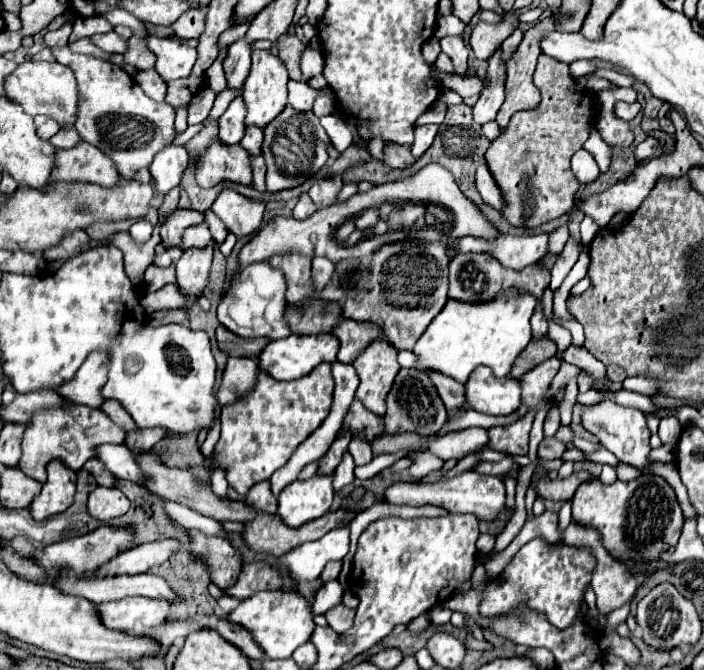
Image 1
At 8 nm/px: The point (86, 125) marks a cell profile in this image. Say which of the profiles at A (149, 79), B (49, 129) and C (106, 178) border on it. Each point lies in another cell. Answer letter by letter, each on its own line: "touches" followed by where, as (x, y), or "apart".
A: touches (145, 92)
B: apart
C: touches (106, 156)

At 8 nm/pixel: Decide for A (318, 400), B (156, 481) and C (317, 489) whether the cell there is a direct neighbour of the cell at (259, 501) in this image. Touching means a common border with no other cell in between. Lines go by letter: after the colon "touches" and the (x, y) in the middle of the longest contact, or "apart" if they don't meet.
A: touches (255, 485)
B: touches (249, 506)
C: touches (276, 505)

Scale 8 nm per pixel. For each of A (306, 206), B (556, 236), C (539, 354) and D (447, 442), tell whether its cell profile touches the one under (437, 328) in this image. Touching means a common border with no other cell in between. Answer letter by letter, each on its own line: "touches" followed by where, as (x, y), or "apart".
A: apart
B: apart
C: touches (517, 356)
D: apart

